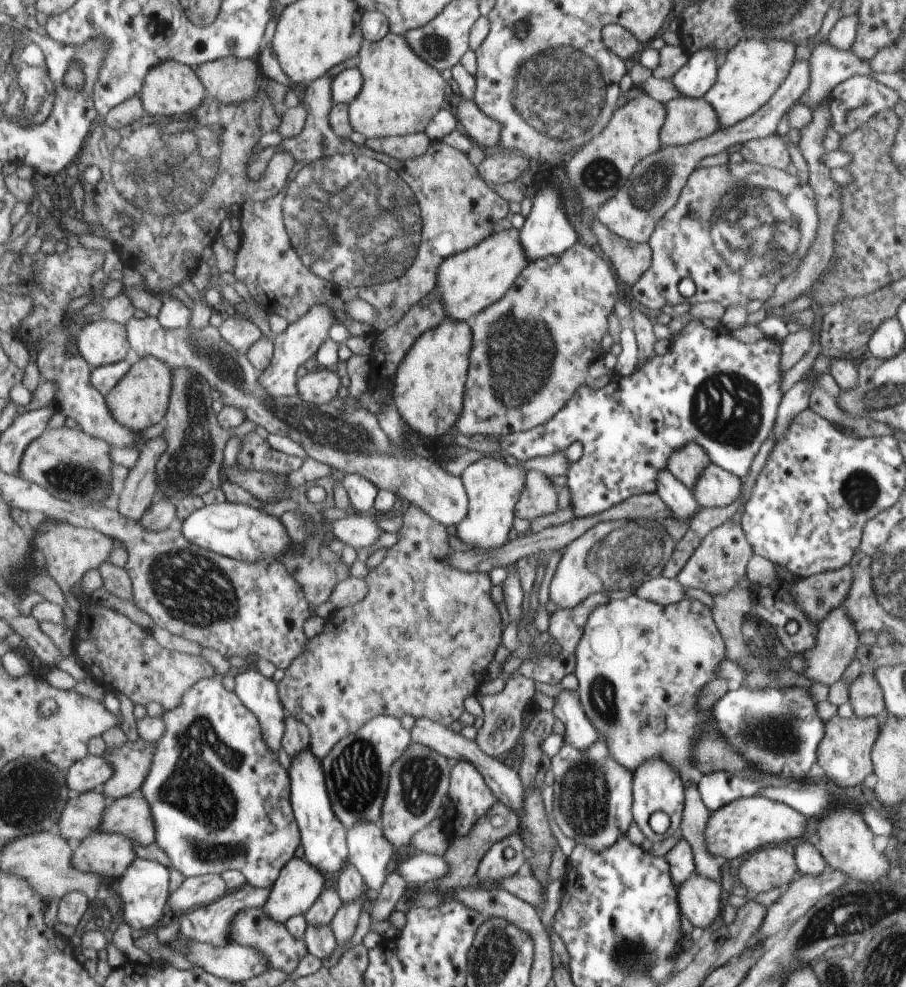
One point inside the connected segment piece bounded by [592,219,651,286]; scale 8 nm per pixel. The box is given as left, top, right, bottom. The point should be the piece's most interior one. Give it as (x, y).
(630, 259)

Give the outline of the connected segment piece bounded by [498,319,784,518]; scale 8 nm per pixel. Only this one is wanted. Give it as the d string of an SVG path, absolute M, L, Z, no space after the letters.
M692 319L687 326L681 330L682 334L676 336L677 332L672 333L670 338L669 351L664 355L654 353L648 360L643 363L637 364L634 371L629 376L618 376L614 382L609 382L605 387L600 389L591 389L589 384L581 386L576 394L570 398L565 408L558 412L544 425L537 426L536 429L530 429L524 432L508 433L498 437L498 441L504 454L508 453L515 456L518 461L524 462L532 460L536 457L547 457L562 450L566 450L573 442L580 442L583 448L583 454L580 460L570 464L569 471L566 473L567 482L569 486L569 493L566 494L566 499L573 509L574 517L589 517L592 515L600 514L602 511L607 511L609 508L620 504L627 498L634 495L644 493L657 492L657 478L660 472L664 472L668 468L668 460L674 452L678 452L684 446L688 445L690 441L697 442L700 446L705 447L706 454L712 459L712 464L717 464L724 470L730 471L732 474L738 475L744 479L750 470L750 464L754 460L762 442L768 438L774 420L776 418L776 408L779 408L782 398L780 394L780 354L784 354L781 349L781 342L777 339L764 337L753 343L744 343L732 338L730 331L724 328L709 329L705 328L699 319Z

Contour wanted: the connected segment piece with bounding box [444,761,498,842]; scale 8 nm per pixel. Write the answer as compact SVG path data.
M458 761L450 781L450 804L444 810L446 839L463 837L474 823L498 801L483 776L468 761Z

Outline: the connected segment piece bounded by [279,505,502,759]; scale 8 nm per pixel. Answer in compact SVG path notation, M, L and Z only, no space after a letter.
M410 505L403 512L402 524L403 526L396 532L400 536L400 541L387 548L386 557L378 566L370 569L364 578L368 587L366 596L354 606L335 610L326 619L324 630L311 640L307 650L297 658L296 662L286 671L282 682L279 683L281 697L288 714L302 719L311 728L313 732L311 748L321 759L329 757L339 742L351 734L360 732L360 729L364 728L374 717L382 715L400 718L412 716L415 719L426 717L450 726L452 722L456 722L462 716L464 700L476 692L478 682L484 678L484 673L488 672L487 666L493 659L494 650L500 646L502 622L500 622L500 612L496 604L492 602L493 598L490 598L492 582L488 578L488 573L471 573L452 566L449 563L450 544L448 544L446 526L433 519L424 509Z

